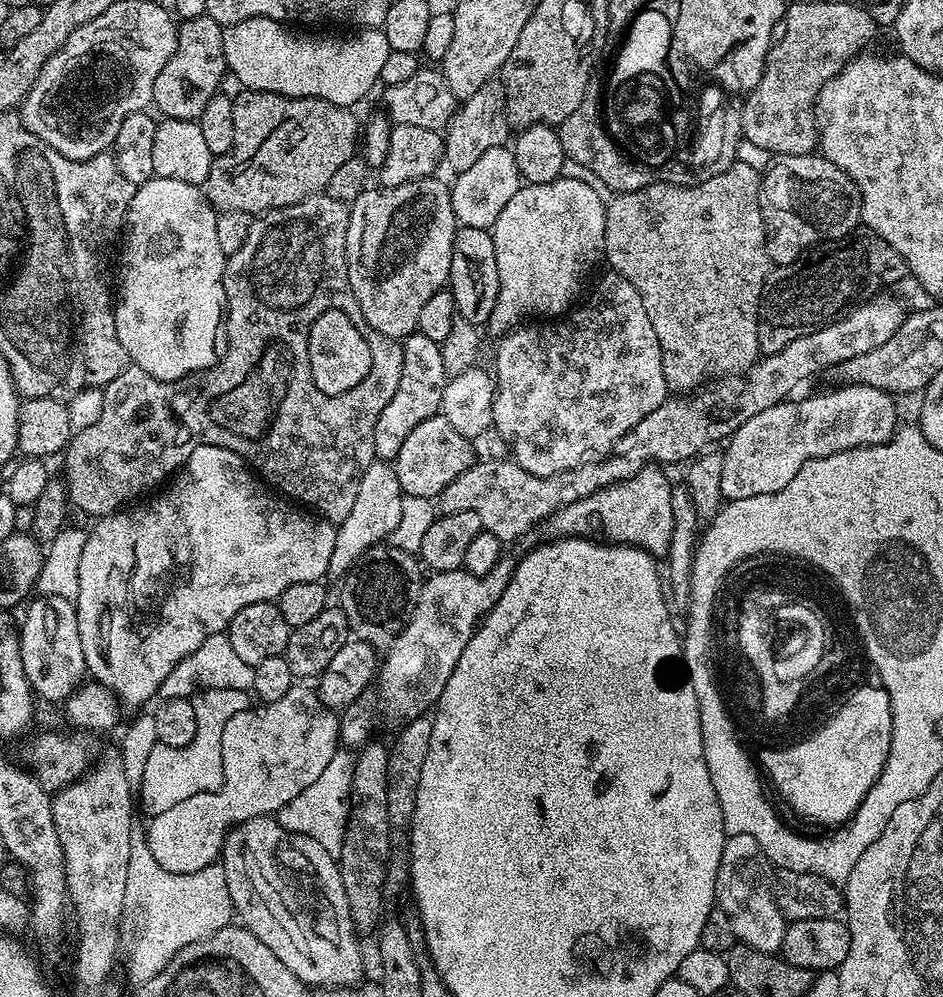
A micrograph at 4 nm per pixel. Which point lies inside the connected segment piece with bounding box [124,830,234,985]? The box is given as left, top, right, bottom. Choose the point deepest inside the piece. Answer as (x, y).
(169, 910)

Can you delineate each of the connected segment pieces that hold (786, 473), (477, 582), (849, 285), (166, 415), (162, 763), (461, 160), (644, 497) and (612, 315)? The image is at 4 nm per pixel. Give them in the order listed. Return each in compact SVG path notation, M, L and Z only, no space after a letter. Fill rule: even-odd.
M846 384L835 390L805 400L781 400L770 410L754 414L728 437L722 462L725 501L774 494L782 486L790 486L790 478L802 470L807 460L826 458L866 444L882 444L896 431L896 404L889 393L865 384Z
M501 558L484 576L456 568L452 572L432 572L425 579L406 626L387 649L385 656L388 657L385 660L383 657L379 665L374 680L376 700L372 694L365 695L343 709L339 717L339 743L345 749L356 750L369 741L372 719L379 712L382 719L403 726L435 709L442 690L446 690L450 674L454 674L454 666L458 666L458 658L462 658L462 650L466 650L466 642L470 642L474 629L492 609L494 602L502 598L502 590L506 590L515 569L515 559Z
M857 226L848 236L825 240L811 248L799 260L773 267L760 295L758 342L761 353L777 352L802 334L814 334L847 312L871 300L881 290L899 285L909 275L908 263L868 228Z
M317 194L285 208L274 208L271 212L265 212L259 218L253 219L250 235L246 237L246 242L242 242L242 250L227 257L224 265L226 319L222 324L222 332L225 337L228 335L228 345L225 348L223 345L216 365L204 372L194 372L190 376L183 376L181 380L159 380L146 374L146 370L135 366L126 366L122 370L122 374L118 374L118 378L114 378L110 383L104 385L102 389L104 401L100 404L100 413L97 414L96 421L86 425L81 432L79 429L68 441L68 447L62 453L62 461L64 460L62 479L66 485L71 507L75 511L77 508L78 511L92 516L91 518L110 516L114 512L121 511L125 506L139 501L141 499L139 496L143 492L149 491L148 493L151 493L157 486L163 485L173 473L183 468L184 463L190 458L190 454L194 454L194 450L198 446L222 446L241 456L253 473L263 477L281 497L287 498L297 505L307 506L313 513L329 520L331 524L338 526L344 521L346 514L350 514L350 509L354 507L354 494L358 494L358 482L362 482L362 474L366 474L366 470L372 465L373 460L377 459L374 450L374 426L378 426L378 414L382 414L382 410L386 410L390 398L394 398L394 390L398 390L398 378L402 378L402 344L401 341L390 338L378 330L365 327L363 334L366 338L366 346L370 346L370 354L372 355L372 365L366 378L362 378L362 382L358 382L358 386L354 390L346 390L346 394L338 394L337 396L322 394L322 390L318 390L318 386L314 386L310 374L310 362L308 361L308 331L312 323L326 310L337 308L349 313L355 324L364 324L364 315L354 298L352 287L348 281L346 230L348 229L350 208L347 203L343 204L342 201L335 200L334 197L328 195ZM368 392L376 392L376 400L371 400L368 397Z
M206 688L192 700L194 718L197 719L193 740L181 748L158 742L152 751L153 756L146 758L138 789L138 808L145 812L145 817L162 814L164 810L169 810L194 794L219 790L223 782L222 730L234 714L250 707L248 698L250 699L249 693L242 690Z
M500 78L487 80L482 86L478 86L476 95L467 96L457 107L456 113L443 133L444 138L444 159L445 165L453 168L453 173L460 173L462 170L470 170L475 160L482 158L486 150L491 148L502 148L509 143L508 131L508 108L503 99L504 81Z
M649 466L622 482L590 494L590 498L578 498L578 502L562 506L548 517L547 535L552 538L582 536L610 544L628 544L632 548L641 548L654 558L667 557L671 531L674 530L674 513L671 509L673 485L664 477L664 472L663 467Z
M611 270L605 271L600 285L592 292L592 316L588 320L588 308L584 304L577 303L567 314L553 319L551 322L524 322L505 332L499 337L496 348L496 370L494 369L495 392L492 400L492 428L502 439L508 443L511 459L516 461L522 470L526 470L535 476L553 476L562 474L571 468L577 468L579 464L589 464L595 460L602 460L611 454L616 447L616 441L621 440L646 414L658 410L662 402L669 399L666 374L662 374L662 350L658 346L658 334L654 334L654 326L650 326L650 317L646 315L646 306L642 306L642 298L626 278L622 278Z

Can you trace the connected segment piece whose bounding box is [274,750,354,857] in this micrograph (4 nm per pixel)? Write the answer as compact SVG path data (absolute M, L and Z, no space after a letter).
M336 751L326 770L306 790L282 808L274 819L286 830L294 834L302 834L306 838L314 838L322 850L331 856L339 857L344 841L344 831L348 825L348 805L352 794L352 765L354 756L351 751Z

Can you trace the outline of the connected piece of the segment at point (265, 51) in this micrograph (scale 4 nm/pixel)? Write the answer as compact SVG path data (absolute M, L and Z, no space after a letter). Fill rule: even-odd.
M265 16L246 18L231 25L224 34L224 62L229 73L241 80L245 89L254 92L277 92L283 96L313 96L334 102L343 108L352 108L377 86L382 66L390 51L386 34L380 28L361 28L353 36L299 36L291 32L287 23Z

